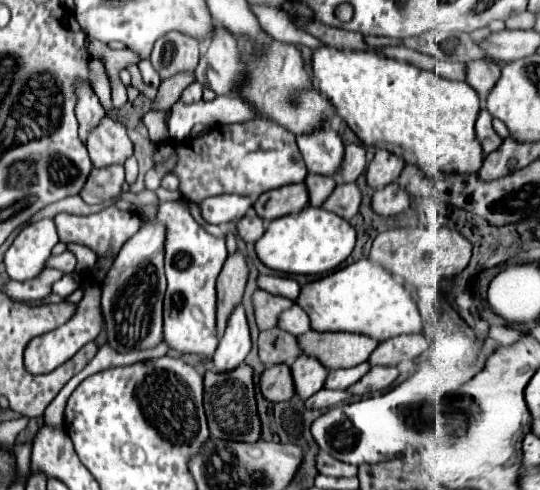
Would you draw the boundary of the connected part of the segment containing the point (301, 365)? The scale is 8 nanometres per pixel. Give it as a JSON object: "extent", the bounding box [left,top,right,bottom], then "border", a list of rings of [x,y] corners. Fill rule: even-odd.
{"extent":[292,354,328,398],"border":[[[302,354],[292,364],[292,376],[294,376],[294,384],[296,384],[296,394],[302,398],[310,398],[312,394],[316,394],[318,390],[324,388],[328,370],[314,356]]]}

